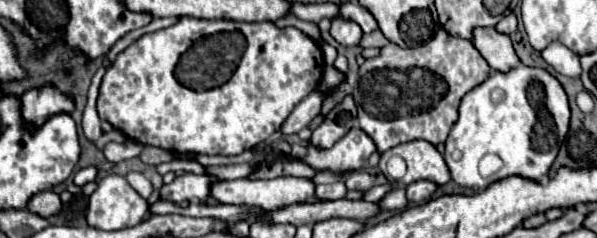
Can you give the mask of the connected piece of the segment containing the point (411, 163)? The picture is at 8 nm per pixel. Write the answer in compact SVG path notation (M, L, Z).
M424 139L408 141L408 143L402 143L402 145L396 145L388 151L384 151L380 157L382 171L386 171L386 161L392 155L400 155L408 165L408 171L406 171L404 179L400 181L402 185L410 185L420 179L434 181L436 185L444 185L450 181L450 169L446 165L442 153Z

